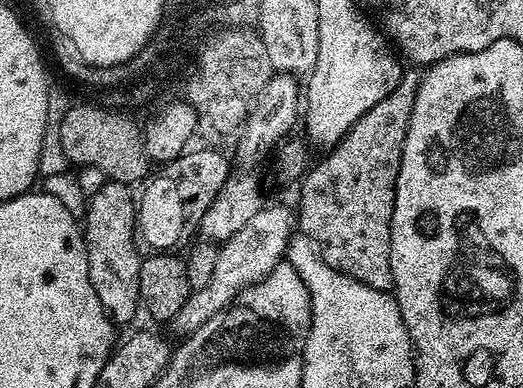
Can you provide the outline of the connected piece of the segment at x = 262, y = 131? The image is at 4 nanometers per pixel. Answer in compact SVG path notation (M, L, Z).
M274 73L270 80L267 81L266 87L254 101L253 108L245 119L244 126L239 132L237 143L237 159L235 155L235 166L230 170L227 181L223 185L223 189L219 189L219 193L215 197L215 201L206 211L200 212L201 231L206 240L212 241L214 244L220 245L225 240L235 237L235 233L239 233L239 229L243 229L243 225L247 225L247 221L251 221L251 217L255 217L255 213L259 213L263 206L261 200L261 179L257 176L256 167L264 161L265 158L270 158L271 152L290 134L289 131L293 126L298 126L299 123L299 108L303 103L303 95L297 91L298 81L292 74Z

